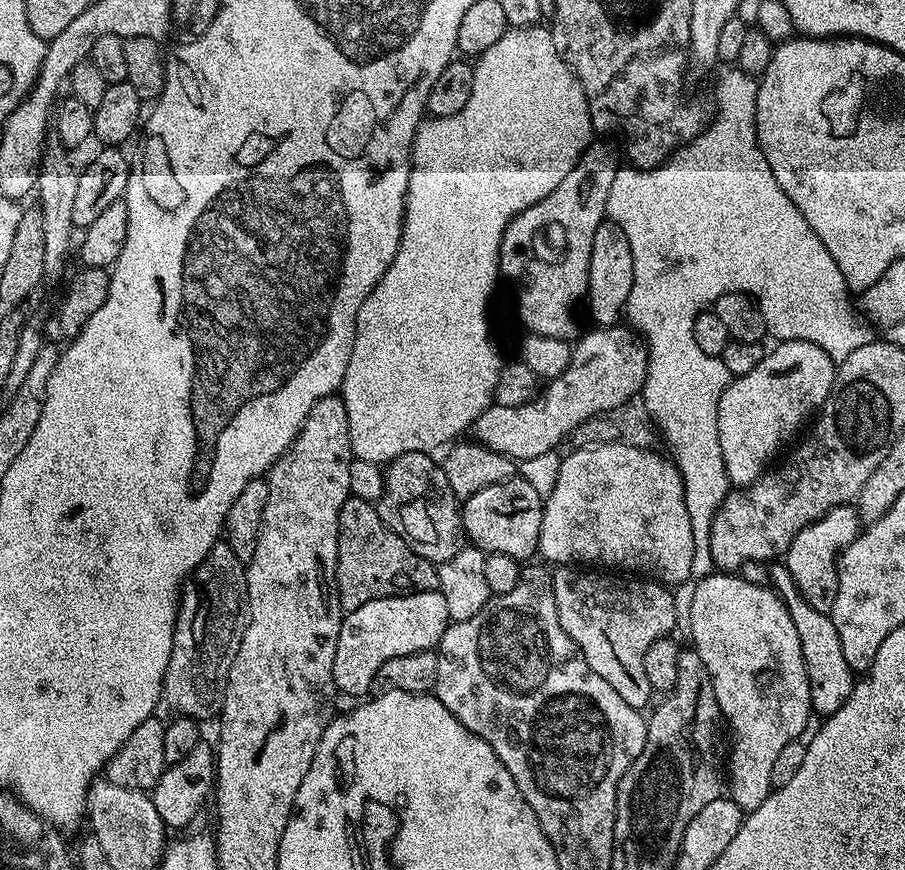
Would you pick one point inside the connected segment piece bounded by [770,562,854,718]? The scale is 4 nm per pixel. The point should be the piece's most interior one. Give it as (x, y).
(830, 678)

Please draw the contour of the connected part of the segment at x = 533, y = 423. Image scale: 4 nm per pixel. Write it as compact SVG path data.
M596 326L593 327L593 332L586 333L584 337L581 335L575 341L572 357L569 358L563 374L551 377L547 381L548 389L545 392L543 389L527 404L522 406L502 406L495 402L489 404L488 409L475 422L475 439L490 450L519 462L526 458L535 458L537 454L559 449L561 447L559 444L563 440L565 443L571 437L572 431L590 417L615 413L615 408L622 407L635 392L637 395L643 389L648 369L648 350L643 339L631 327L620 327Z

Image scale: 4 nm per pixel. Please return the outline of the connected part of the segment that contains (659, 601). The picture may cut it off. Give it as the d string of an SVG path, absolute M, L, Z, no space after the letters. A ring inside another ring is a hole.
M557 567L551 573L554 606L558 606L558 622L562 622L562 630L566 630L566 634L570 634L570 638L579 646L590 670L594 670L598 678L606 678L606 682L610 682L614 689L614 694L622 697L622 702L632 708L644 710L649 707L648 699L653 699L654 696L650 682L646 679L646 650L650 642L667 637L668 631L675 626L677 597L672 597L665 585L651 578L628 578L628 581L624 581L615 580L612 576L615 575L605 574L600 570Z

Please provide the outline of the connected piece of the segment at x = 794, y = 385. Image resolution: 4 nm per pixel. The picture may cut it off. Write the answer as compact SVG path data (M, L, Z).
M785 340L775 345L777 348L765 351L762 362L758 362L758 366L754 366L754 370L750 370L750 374L742 374L735 377L729 383L728 389L722 394L722 398L718 402L718 442L722 442L722 454L726 462L726 474L729 481L736 486L747 486L757 480L759 476L763 476L769 467L768 456L772 456L796 431L800 428L800 423L807 418L808 415L815 413L817 409L824 403L824 399L832 395L832 387L836 381L837 361L831 360L826 354L826 350L822 350L818 346L814 346L810 342L802 342L801 340Z

